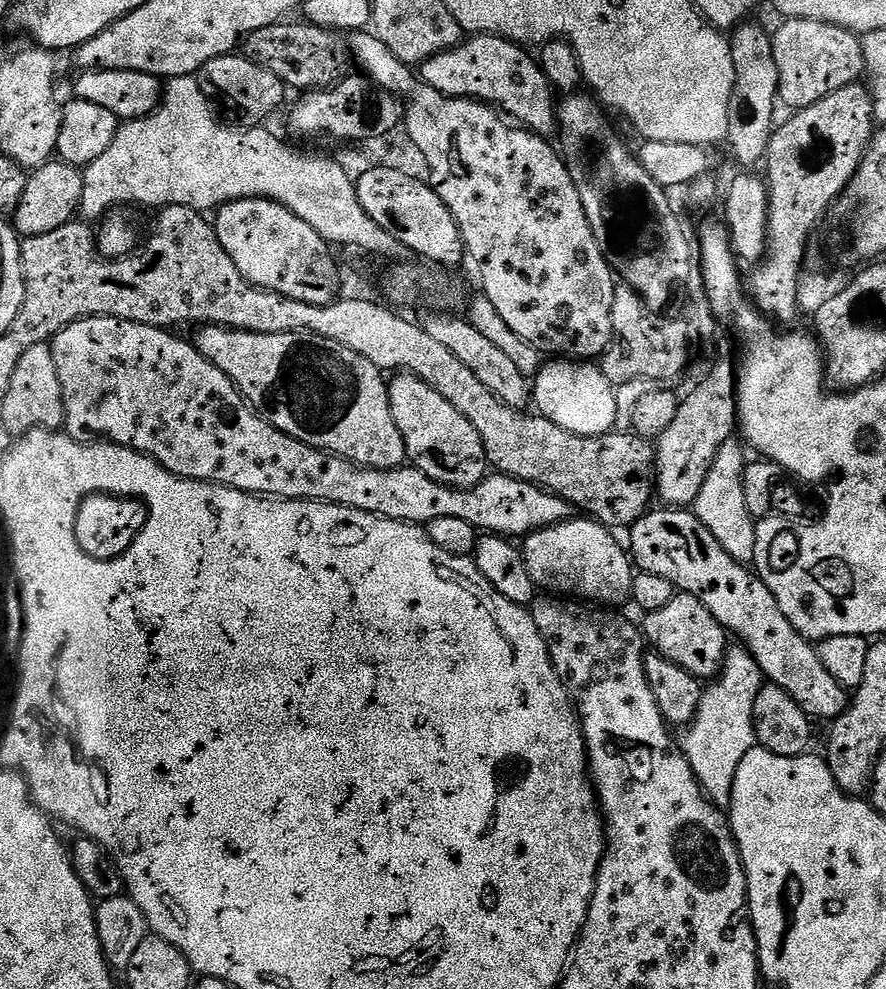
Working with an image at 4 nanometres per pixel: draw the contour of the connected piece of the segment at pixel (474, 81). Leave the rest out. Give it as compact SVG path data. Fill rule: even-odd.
M476 34L456 47L430 57L419 65L418 75L443 96L479 100L495 106L517 125L538 136L552 138L558 132L558 108L554 100L552 104L554 89L541 70L537 57L528 52L531 51L502 36Z

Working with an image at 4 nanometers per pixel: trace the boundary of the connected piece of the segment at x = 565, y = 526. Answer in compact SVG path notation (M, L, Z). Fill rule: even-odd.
M569 518L563 524L523 537L522 551L530 578L537 589L560 598L575 598L596 606L627 605L632 595L634 565L625 545L620 545L605 525L591 518L580 519L584 520Z

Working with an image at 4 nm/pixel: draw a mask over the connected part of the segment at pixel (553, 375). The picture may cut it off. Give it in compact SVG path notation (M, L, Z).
M552 358L541 363L530 388L530 400L534 408L536 404L539 415L575 436L607 436L617 427L620 416L617 389L608 381L599 363L587 360Z

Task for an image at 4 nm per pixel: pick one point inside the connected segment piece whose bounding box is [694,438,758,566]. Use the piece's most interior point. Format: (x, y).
(721, 507)

